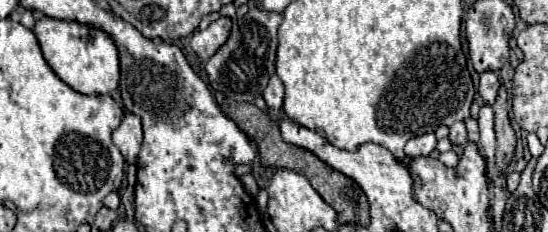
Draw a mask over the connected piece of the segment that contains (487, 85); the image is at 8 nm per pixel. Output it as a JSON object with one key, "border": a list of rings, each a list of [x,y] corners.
{"border":[[[485,71],[481,75],[481,83],[479,83],[479,95],[483,97],[485,103],[493,105],[495,103],[495,97],[497,97],[497,91],[501,87],[501,79],[495,71]]]}

